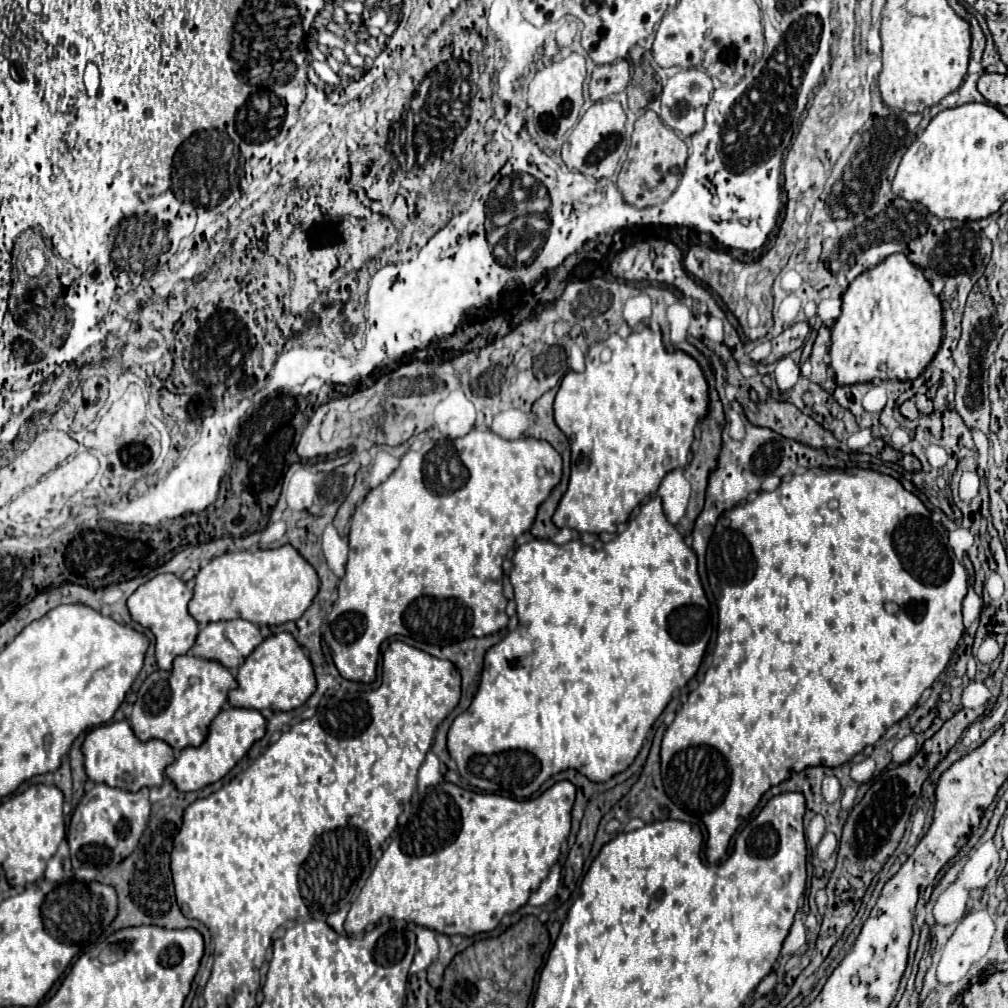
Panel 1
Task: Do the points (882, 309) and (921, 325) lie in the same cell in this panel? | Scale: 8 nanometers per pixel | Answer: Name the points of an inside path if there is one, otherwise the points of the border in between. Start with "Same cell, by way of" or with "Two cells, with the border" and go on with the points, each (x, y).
Same cell, by way of (903, 321)

